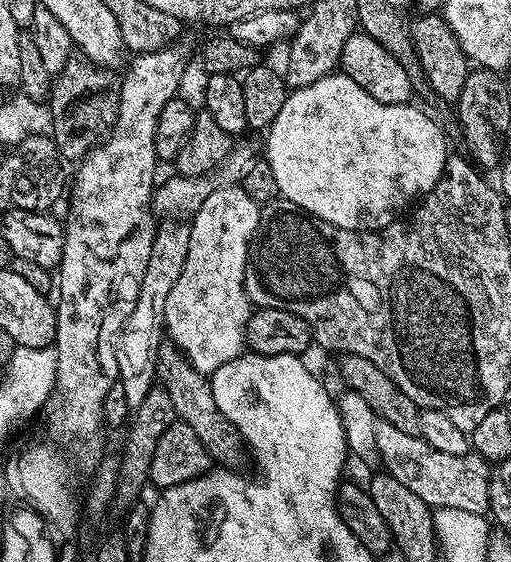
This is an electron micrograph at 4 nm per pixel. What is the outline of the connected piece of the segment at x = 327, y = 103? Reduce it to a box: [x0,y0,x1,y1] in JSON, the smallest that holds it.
[264,72,446,231]

